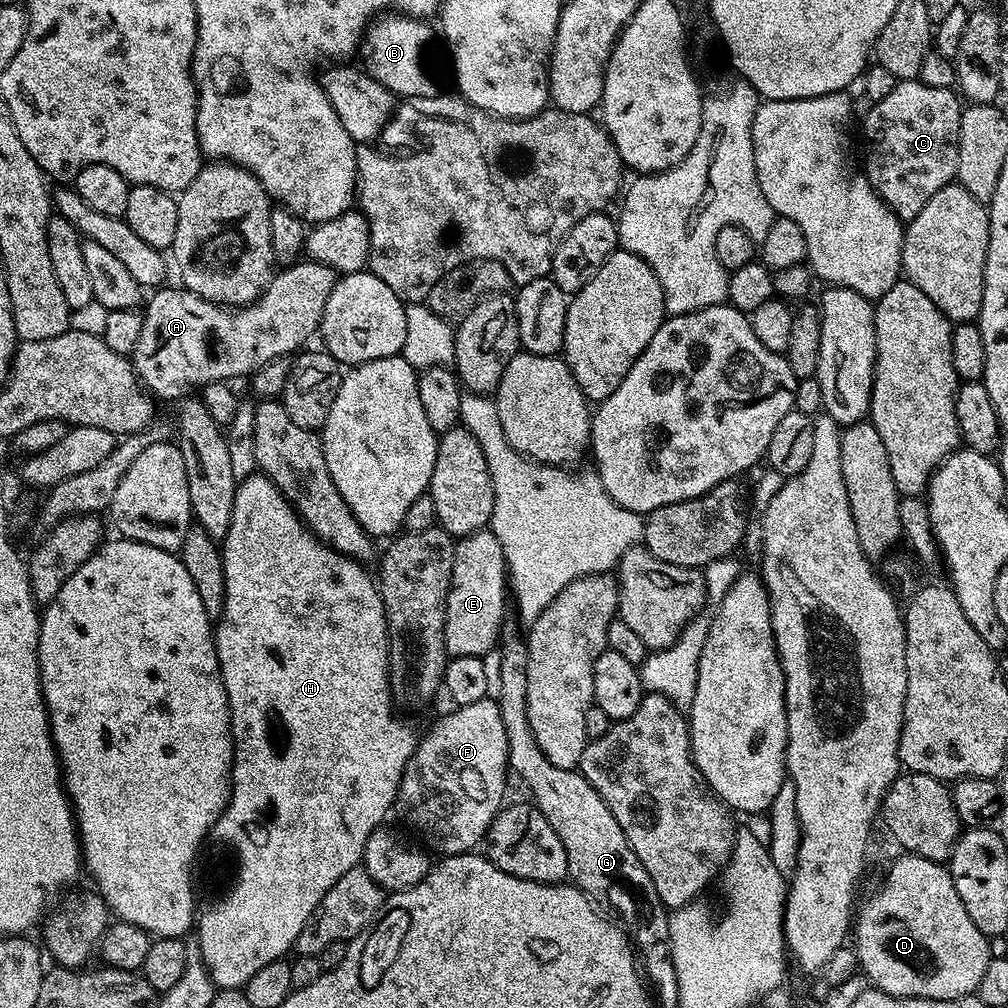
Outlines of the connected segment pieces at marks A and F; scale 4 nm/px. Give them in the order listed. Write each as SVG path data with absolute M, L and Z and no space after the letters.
M304 258L281 267L273 275L263 294L253 304L244 308L225 308L223 304L206 302L206 298L198 298L198 294L183 286L161 286L147 297L142 308L142 335L139 336L138 346L134 346L130 357L136 377L157 401L173 402L187 397L193 390L205 384L232 382L235 381L235 376L251 377L252 373L266 366L266 362L282 360L299 353L307 345L304 343L312 335L315 337L319 333L322 314L337 279L338 273L330 266Z
M489 696L451 710L417 741L415 752L400 779L394 805L397 814L399 812L425 843L422 844L441 857L460 856L462 853L475 851L477 845L483 843L494 817L505 803L506 774L508 775L509 769L509 739L506 738L505 726L501 722L499 703Z

